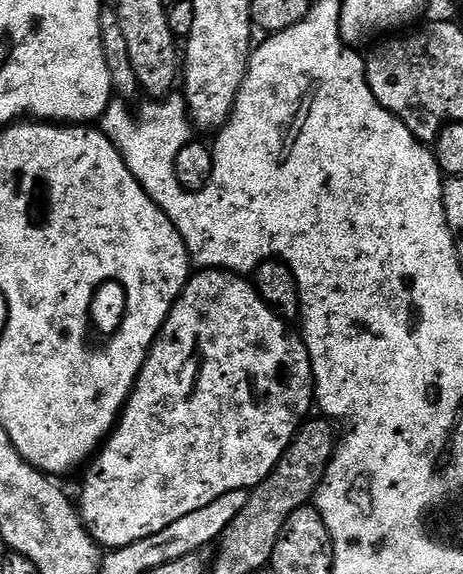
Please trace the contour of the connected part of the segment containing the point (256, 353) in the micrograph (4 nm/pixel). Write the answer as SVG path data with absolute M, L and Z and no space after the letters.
M201 269L190 276L181 297L169 312L169 318L163 323L161 334L149 348L149 355L137 376L133 394L125 402L113 432L105 438L101 448L84 470L85 482L81 485L81 501L79 500L81 522L102 550L122 549L131 543L139 543L139 539L159 535L163 527L171 527L171 523L183 519L183 515L191 515L191 511L199 511L199 507L207 507L207 503L215 503L219 495L227 495L227 491L240 489L252 491L259 483L263 483L263 479L267 479L267 475L271 475L271 471L279 464L281 456L293 441L293 436L300 429L301 422L310 416L309 408L312 410L315 405L313 360L309 357L302 334L292 333L289 329L292 329L290 322L279 316L257 294L257 286L252 280L224 269Z

